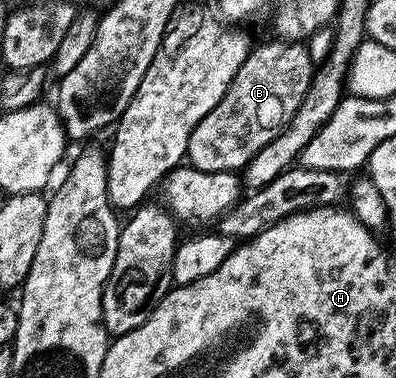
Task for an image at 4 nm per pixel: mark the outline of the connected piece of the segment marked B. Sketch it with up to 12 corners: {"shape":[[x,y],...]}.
{"shape":[[313,51],[249,53],[192,129],[196,170],[243,171],[298,112]]}

